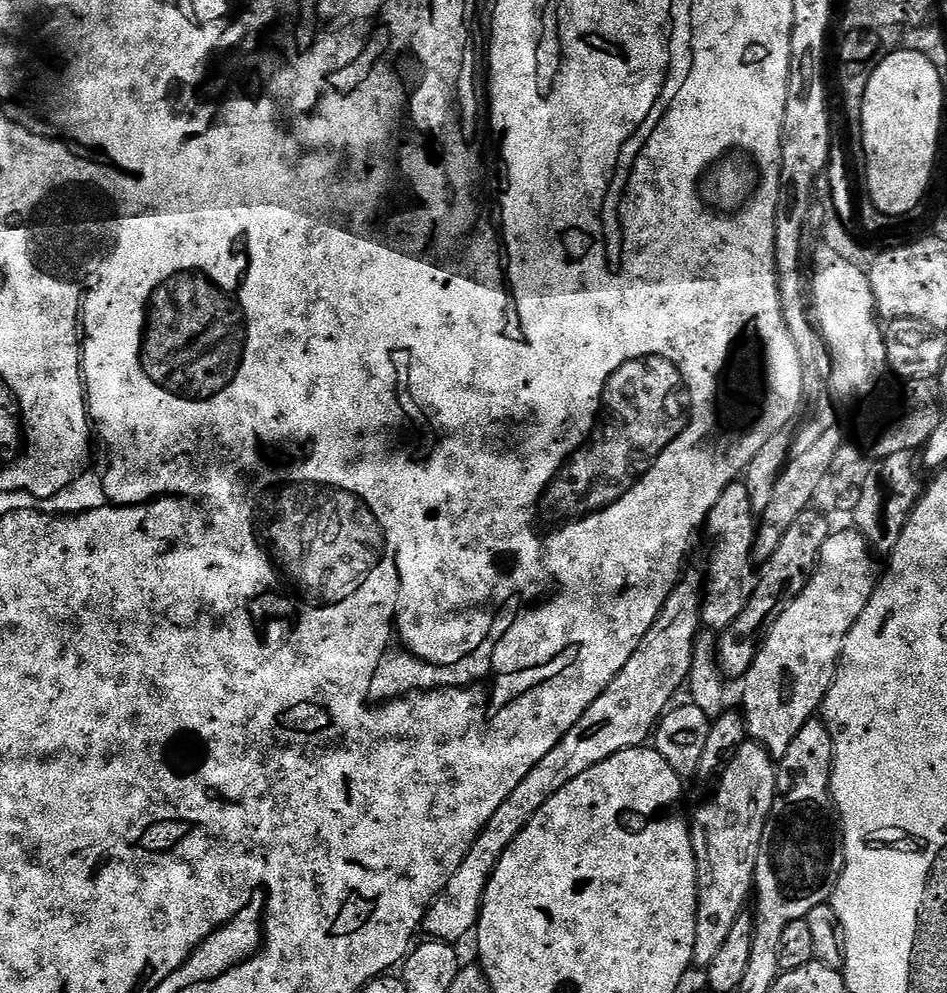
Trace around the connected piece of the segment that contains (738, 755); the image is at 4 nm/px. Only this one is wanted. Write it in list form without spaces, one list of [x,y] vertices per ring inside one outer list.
[[[745,742],[731,754],[731,760],[718,776],[720,785],[716,788],[716,797],[709,804],[704,804],[696,812],[696,821],[691,821],[692,845],[698,866],[698,918],[696,919],[696,941],[694,942],[694,961],[706,966],[714,958],[730,935],[730,930],[738,918],[745,915],[744,903],[749,903],[756,882],[756,863],[758,846],[762,830],[768,821],[770,810],[774,806],[776,784],[748,784],[750,782],[776,782],[777,761],[766,760],[766,751],[755,742]]]

